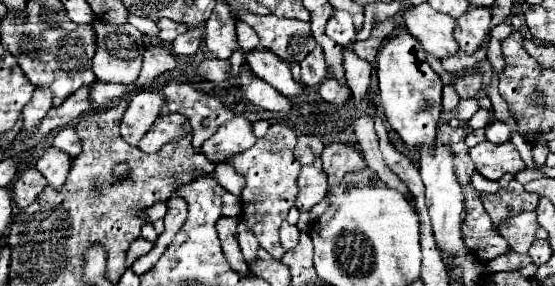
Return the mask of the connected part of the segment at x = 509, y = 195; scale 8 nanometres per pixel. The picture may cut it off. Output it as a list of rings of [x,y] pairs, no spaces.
[[[512,180],[510,184],[514,184],[514,190],[504,188],[504,190],[498,190],[496,194],[482,194],[480,196],[494,226],[510,216],[524,212],[524,210],[536,210],[536,206],[538,206],[538,194],[526,192],[518,180]]]

